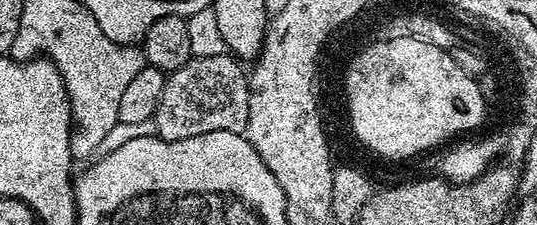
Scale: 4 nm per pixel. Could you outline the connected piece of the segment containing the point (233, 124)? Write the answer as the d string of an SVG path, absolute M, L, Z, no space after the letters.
M229 52L192 56L184 68L176 68L166 79L160 108L154 113L154 132L171 142L204 136L204 132L232 132L245 135L248 124L250 80L243 63Z

